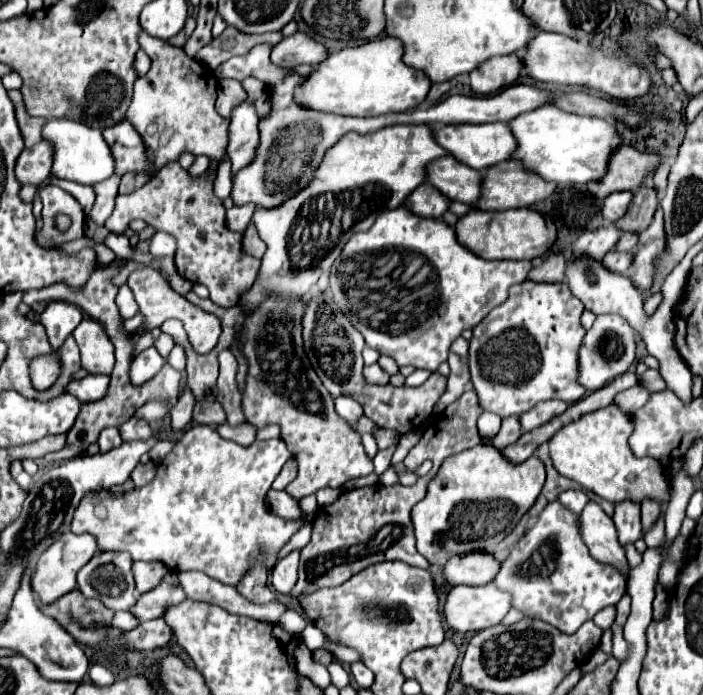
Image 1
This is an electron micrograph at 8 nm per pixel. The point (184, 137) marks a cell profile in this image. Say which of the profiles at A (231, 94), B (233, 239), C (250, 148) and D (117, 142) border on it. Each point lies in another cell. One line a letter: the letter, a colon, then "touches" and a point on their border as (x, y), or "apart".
A: touches (215, 102)
B: touches (164, 165)
C: touches (228, 137)
D: touches (143, 142)

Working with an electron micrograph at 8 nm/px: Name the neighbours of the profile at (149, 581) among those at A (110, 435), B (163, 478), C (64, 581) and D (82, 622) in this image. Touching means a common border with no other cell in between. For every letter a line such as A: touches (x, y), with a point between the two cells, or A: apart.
A: apart
B: touches (152, 561)
C: apart
D: apart

